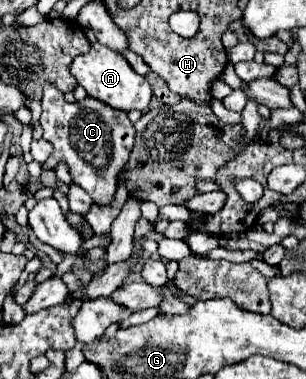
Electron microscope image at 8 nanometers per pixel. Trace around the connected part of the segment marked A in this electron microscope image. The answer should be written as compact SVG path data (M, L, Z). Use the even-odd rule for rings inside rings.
M94 43L86 55L78 55L72 61L70 71L76 77L78 85L82 85L90 97L100 99L102 103L106 103L106 105L110 105L114 109L120 109L120 111L132 111L132 109L144 111L150 105L150 99L152 99L150 83L142 75L134 73L132 67L128 65L128 61L120 53L110 51L108 47L104 47L100 43Z

